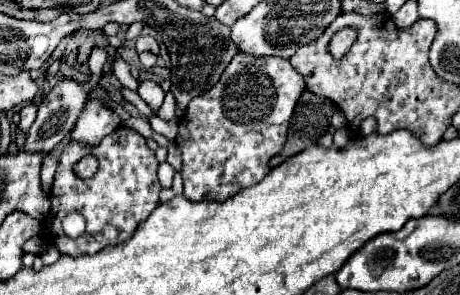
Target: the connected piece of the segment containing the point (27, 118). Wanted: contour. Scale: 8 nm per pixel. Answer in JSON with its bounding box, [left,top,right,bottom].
[18,103,38,133]

